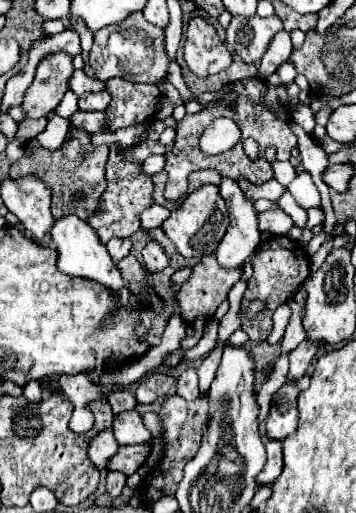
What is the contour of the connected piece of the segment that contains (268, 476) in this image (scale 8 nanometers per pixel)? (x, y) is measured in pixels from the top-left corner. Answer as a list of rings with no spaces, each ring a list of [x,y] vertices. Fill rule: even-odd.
[[[269,441],[269,459],[261,473],[257,475],[259,485],[271,485],[283,469],[283,455],[281,455],[281,441]]]

